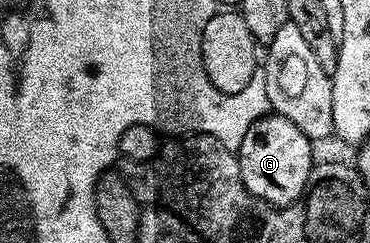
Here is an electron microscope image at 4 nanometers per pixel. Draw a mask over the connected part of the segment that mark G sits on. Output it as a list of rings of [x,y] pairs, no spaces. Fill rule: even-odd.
[[[277,113],[263,115],[250,126],[248,133],[244,133],[244,141],[240,141],[236,149],[242,184],[247,187],[248,193],[263,199],[272,206],[286,207],[290,203],[299,202],[310,183],[310,173],[316,166],[314,151],[310,147],[313,147],[312,141],[300,129],[296,129],[294,120]]]

